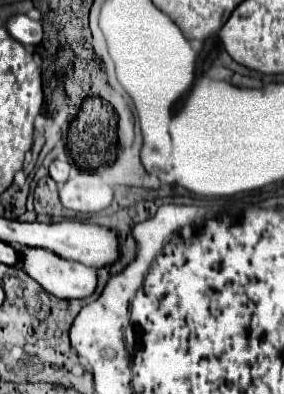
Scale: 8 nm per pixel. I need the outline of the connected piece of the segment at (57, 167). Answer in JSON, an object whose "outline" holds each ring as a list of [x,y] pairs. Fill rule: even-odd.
{"outline":[[[54,161],[50,165],[50,177],[56,181],[56,183],[62,183],[68,179],[68,171],[70,171],[70,163],[66,161]]]}

